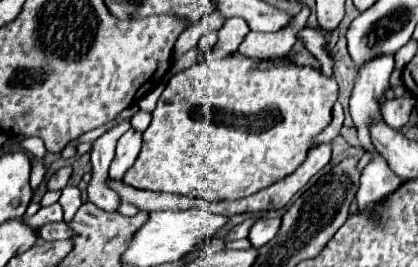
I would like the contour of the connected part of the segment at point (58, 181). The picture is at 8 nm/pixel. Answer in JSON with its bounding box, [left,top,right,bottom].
[47,166,71,190]

